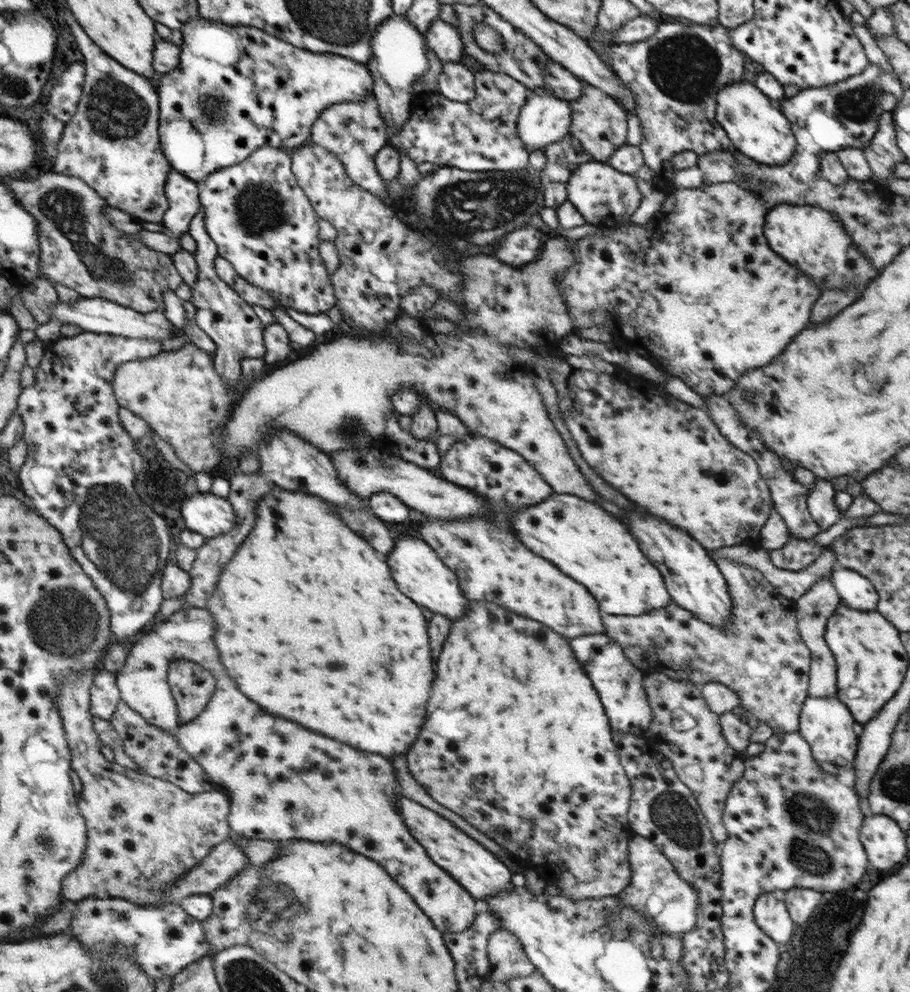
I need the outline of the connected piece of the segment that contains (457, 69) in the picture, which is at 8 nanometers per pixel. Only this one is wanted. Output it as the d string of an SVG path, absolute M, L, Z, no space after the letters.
M462 62L443 63L437 77L437 91L447 99L468 102L475 97L475 74Z

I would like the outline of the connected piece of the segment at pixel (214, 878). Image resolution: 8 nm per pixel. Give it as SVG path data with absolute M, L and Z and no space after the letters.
M230 836L226 842L214 847L212 854L190 874L169 888L166 901L180 903L191 895L212 895L248 864L243 846Z

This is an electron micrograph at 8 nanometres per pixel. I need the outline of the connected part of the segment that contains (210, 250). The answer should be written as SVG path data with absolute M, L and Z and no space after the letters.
M204 211L193 221L190 233L198 244L196 256L200 263L200 280L193 287L194 296L192 302L198 307L198 324L209 333L218 343L219 351L216 354L217 368L225 377L225 382L236 388L236 395L246 385L244 382L244 370L242 360L244 358L262 358L268 354L268 345L265 341L267 326L260 320L260 316L254 312L253 304L242 298L242 295L220 278L216 268L216 259L219 253L219 244L210 236L207 229L206 214Z

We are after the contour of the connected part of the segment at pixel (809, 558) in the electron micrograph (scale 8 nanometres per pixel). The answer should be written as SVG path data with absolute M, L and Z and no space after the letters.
M791 536L782 548L770 551L769 558L778 568L789 571L804 571L821 559L823 547L813 539Z

